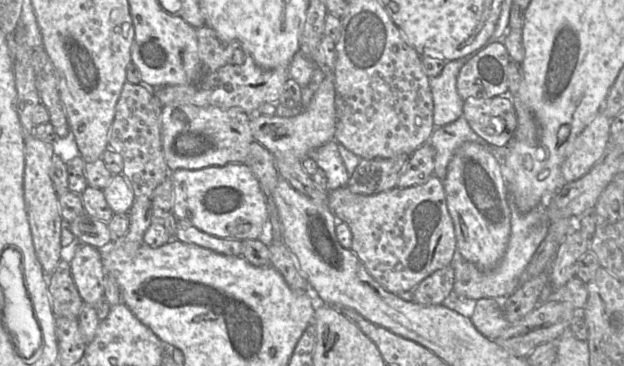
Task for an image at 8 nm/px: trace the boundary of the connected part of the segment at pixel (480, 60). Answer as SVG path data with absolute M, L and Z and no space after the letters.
M490 40L467 60L457 76L457 91L463 101L508 96L511 58L500 40Z

